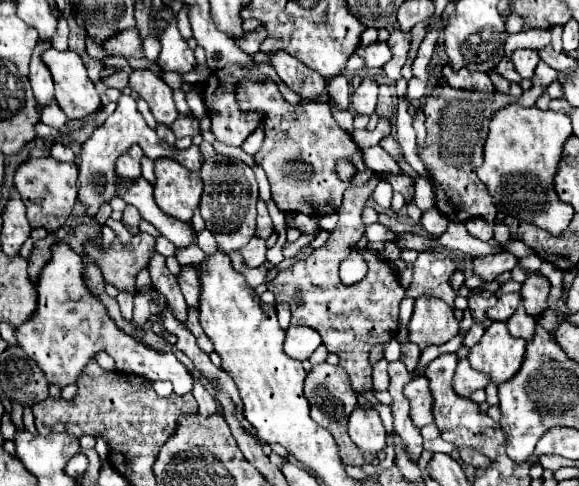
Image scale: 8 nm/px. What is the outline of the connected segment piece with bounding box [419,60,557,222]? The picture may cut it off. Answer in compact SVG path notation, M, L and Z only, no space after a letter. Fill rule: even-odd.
M543 60L535 68L537 76L533 76L533 94L527 96L509 96L501 92L475 92L475 90L459 90L451 88L447 80L437 76L437 84L427 96L423 104L425 112L425 128L427 140L425 148L419 150L419 158L423 160L425 168L429 170L431 180L435 182L435 196L439 210L449 216L449 220L465 222L467 218L481 216L489 222L497 216L497 206L487 190L487 186L477 178L477 168L483 164L483 146L489 132L491 116L511 102L519 102L523 106L533 106L537 98L547 90L547 86L557 78L557 72L547 66ZM453 96L453 98L451 98Z

